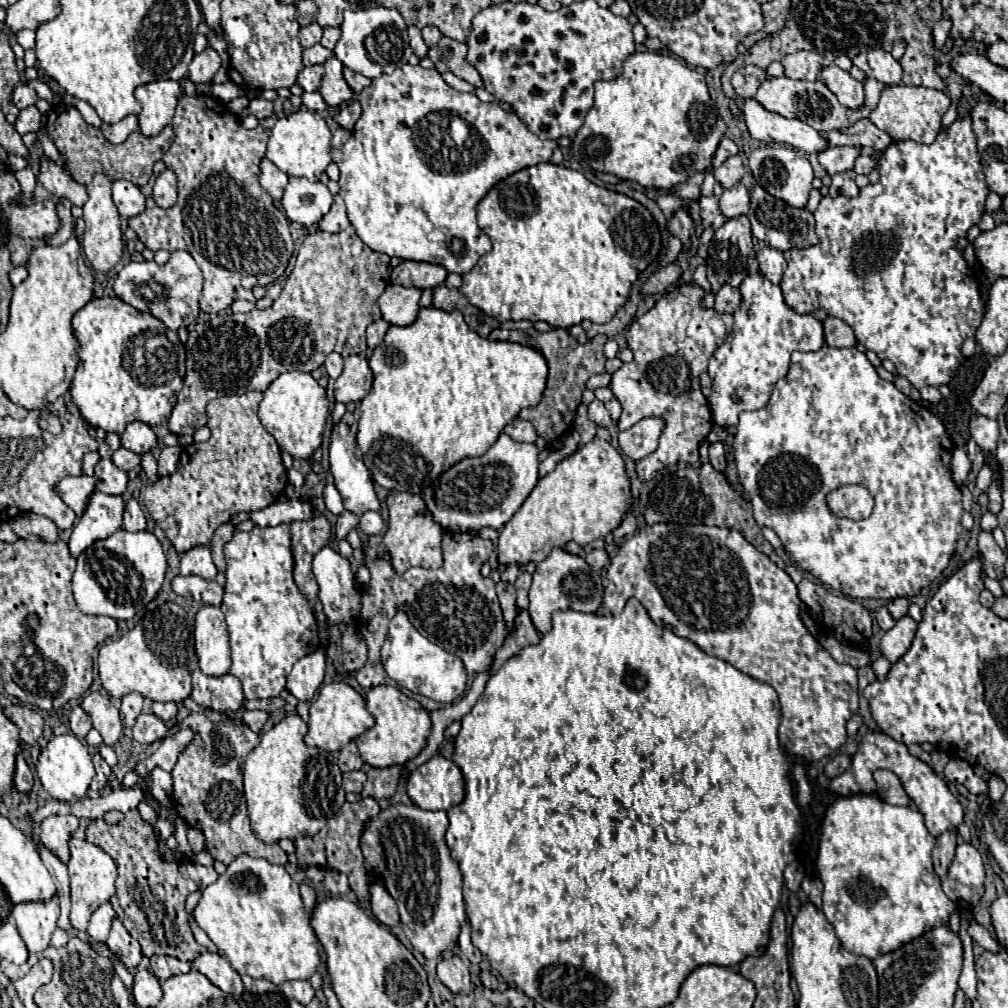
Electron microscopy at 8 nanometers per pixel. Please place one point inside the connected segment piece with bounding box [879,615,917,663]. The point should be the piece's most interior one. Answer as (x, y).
(896, 641)

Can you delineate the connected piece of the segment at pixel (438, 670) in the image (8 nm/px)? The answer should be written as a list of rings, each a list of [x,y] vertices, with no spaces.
[[[397,613],[391,619],[387,639],[381,647],[381,659],[385,665],[387,675],[399,685],[405,687],[417,695],[425,695],[433,701],[441,701],[445,705],[453,703],[465,693],[467,673],[459,657],[453,653],[429,643],[407,619],[405,613]]]

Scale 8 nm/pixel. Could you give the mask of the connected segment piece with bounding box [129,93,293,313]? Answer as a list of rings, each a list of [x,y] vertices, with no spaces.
[[[197,93],[193,97],[179,97],[173,119],[173,131],[175,139],[171,143],[171,149],[163,155],[163,161],[169,169],[177,173],[177,203],[171,209],[145,209],[141,215],[129,219],[129,227],[137,233],[139,241],[151,251],[183,249],[191,253],[191,257],[197,261],[205,277],[199,307],[205,313],[219,313],[231,305],[233,291],[237,287],[265,287],[273,283],[277,277],[281,277],[293,255],[289,221],[273,205],[271,195],[259,185],[259,161],[265,155],[269,133],[262,126],[257,126],[257,129],[251,131],[245,129],[241,125],[241,119],[235,113],[231,113],[225,103],[217,101],[213,95],[203,93]]]

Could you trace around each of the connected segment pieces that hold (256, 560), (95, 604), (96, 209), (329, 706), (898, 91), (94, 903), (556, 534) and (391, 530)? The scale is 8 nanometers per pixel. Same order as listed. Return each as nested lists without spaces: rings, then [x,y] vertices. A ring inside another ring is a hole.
[[[277,525],[277,527],[253,527],[247,533],[239,531],[223,547],[223,553],[227,561],[227,571],[225,571],[227,583],[225,583],[225,597],[221,603],[221,611],[225,613],[231,659],[233,659],[229,673],[241,681],[245,699],[279,697],[279,693],[285,689],[285,679],[295,661],[323,647],[323,641],[319,641],[319,627],[315,613],[307,597],[299,591],[299,587],[293,581],[295,561],[291,549],[291,529],[289,525]]]
[[[119,529],[113,537],[95,541],[77,557],[77,569],[73,573],[73,595],[83,613],[89,615],[109,615],[113,619],[131,619],[139,609],[143,609],[161,589],[165,577],[165,555],[159,539],[149,531],[125,531]]]
[[[97,173],[93,181],[87,185],[89,199],[83,205],[83,219],[85,219],[85,235],[83,235],[83,251],[85,257],[89,259],[91,267],[95,271],[107,273],[123,253],[123,239],[121,239],[121,229],[119,229],[119,213],[115,209],[115,203],[111,199],[111,179],[105,173]]]
[[[333,681],[319,689],[317,699],[309,707],[309,731],[305,735],[305,743],[325,751],[339,751],[343,745],[371,729],[373,723],[375,721],[365,707],[365,699],[349,683]]]
[[[893,85],[883,89],[879,105],[871,111],[869,119],[887,135],[891,135],[893,141],[915,141],[915,143],[929,145],[939,135],[941,117],[949,109],[949,105],[951,105],[951,99],[943,91]]]
[[[73,837],[69,841],[69,849],[71,849],[71,859],[67,863],[69,877],[71,877],[71,913],[69,913],[69,921],[71,921],[73,929],[83,933],[87,929],[91,913],[115,895],[117,865],[105,851],[101,851],[97,845],[93,845],[85,839],[75,839]]]
[[[595,437],[539,479],[519,511],[499,531],[497,561],[501,565],[539,563],[553,547],[565,547],[569,541],[587,545],[603,539],[621,523],[629,507],[629,495],[629,479],[621,455],[607,441]]]
[[[391,491],[385,499],[385,503],[389,509],[389,525],[387,525],[387,533],[383,535],[381,547],[389,553],[395,573],[405,573],[409,567],[425,567],[425,569],[441,567],[441,563],[443,563],[441,533],[443,533],[443,529],[433,521],[423,499],[419,495]]]

